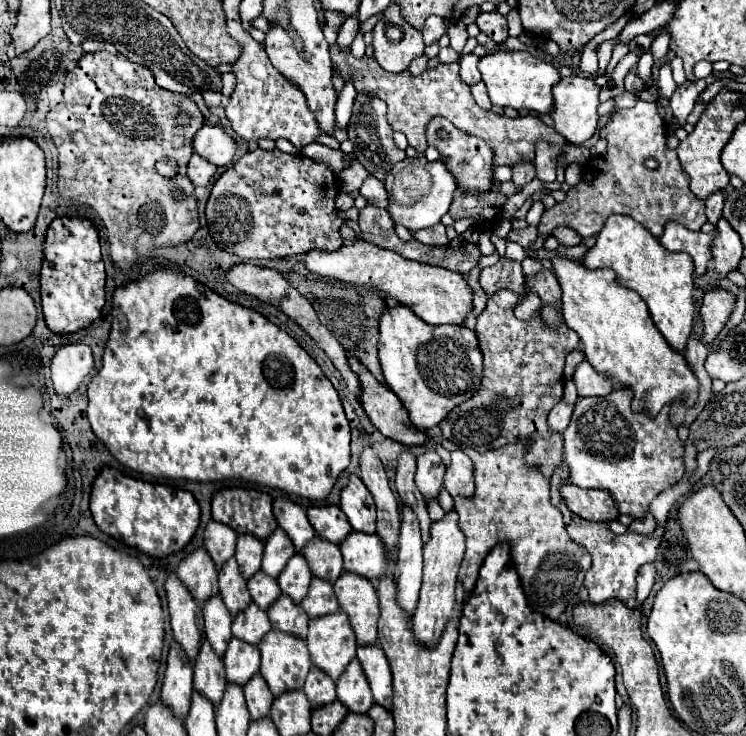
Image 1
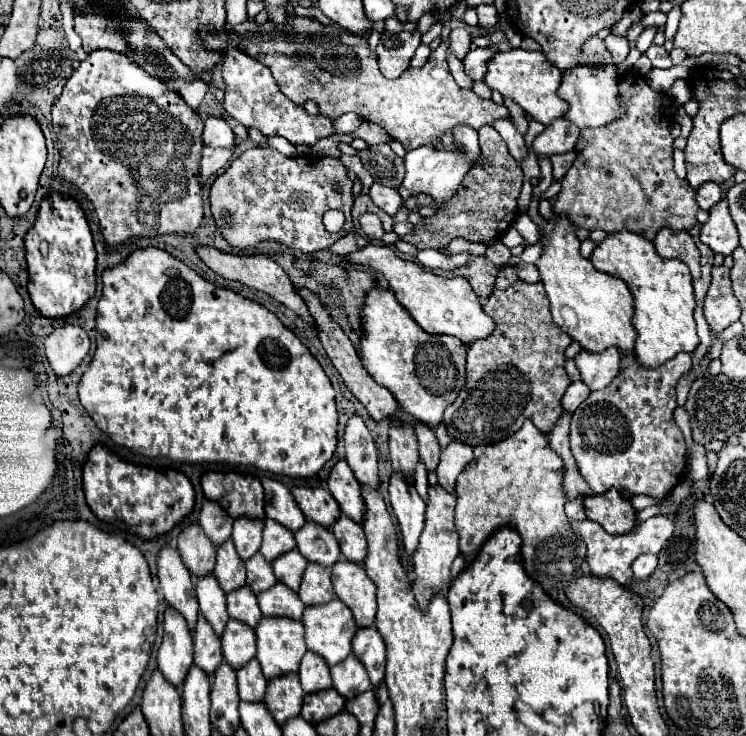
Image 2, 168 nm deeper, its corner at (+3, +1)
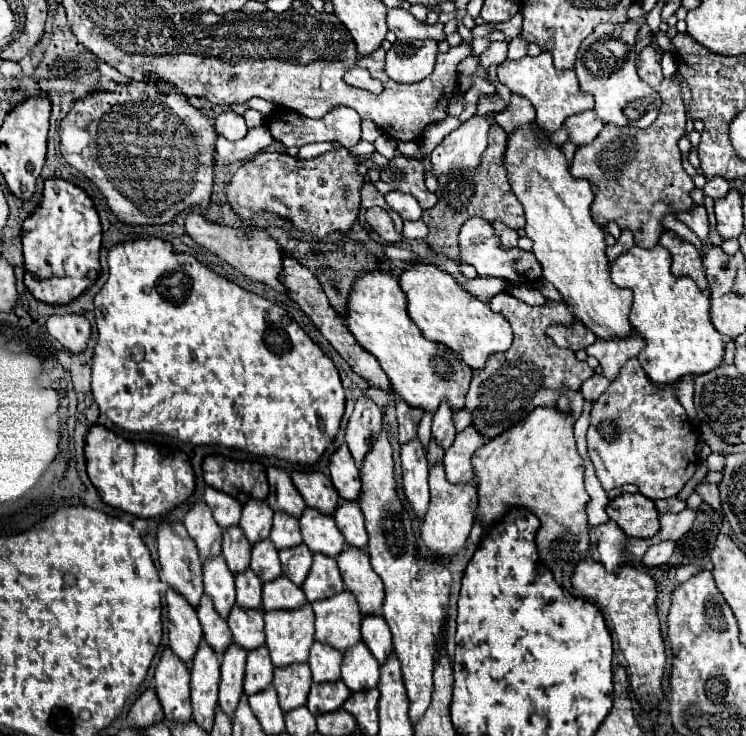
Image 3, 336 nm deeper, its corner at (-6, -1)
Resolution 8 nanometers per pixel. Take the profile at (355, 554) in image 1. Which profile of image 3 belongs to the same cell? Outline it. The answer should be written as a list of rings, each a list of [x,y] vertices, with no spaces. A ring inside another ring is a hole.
[[[342,502],[334,510],[334,520],[338,528],[342,530],[346,542],[356,548],[366,548],[368,544],[368,534],[364,528],[364,516],[358,506],[358,502]]]

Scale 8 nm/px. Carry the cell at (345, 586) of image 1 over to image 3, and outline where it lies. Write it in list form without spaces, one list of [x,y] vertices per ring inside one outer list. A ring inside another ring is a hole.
[[[346,546],[336,558],[346,588],[356,596],[362,614],[376,614],[382,608],[384,584],[372,570],[364,548]]]

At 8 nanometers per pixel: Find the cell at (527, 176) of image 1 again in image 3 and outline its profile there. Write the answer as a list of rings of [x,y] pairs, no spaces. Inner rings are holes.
[[[512,94],[506,110],[502,110],[500,116],[496,118],[496,124],[500,124],[506,132],[514,132],[518,126],[526,122],[534,122],[534,118],[536,118],[536,112],[532,104],[526,98]]]

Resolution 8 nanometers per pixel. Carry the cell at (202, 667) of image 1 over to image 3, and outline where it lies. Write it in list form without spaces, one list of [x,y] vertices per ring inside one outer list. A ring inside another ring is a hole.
[[[204,594],[200,598],[196,612],[198,612],[198,620],[200,620],[202,630],[204,630],[204,638],[214,648],[216,654],[224,654],[224,650],[232,642],[232,632],[230,632],[226,620],[216,612],[210,596]]]

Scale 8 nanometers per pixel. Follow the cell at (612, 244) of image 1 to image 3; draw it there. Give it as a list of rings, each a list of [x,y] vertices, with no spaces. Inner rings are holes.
[[[660,244],[650,250],[632,246],[610,268],[612,282],[618,288],[634,292],[630,324],[646,340],[646,348],[638,354],[638,360],[654,384],[674,384],[688,374],[706,374],[724,360],[722,336],[708,318],[708,296],[698,290],[694,280],[672,276],[670,262],[670,252]]]

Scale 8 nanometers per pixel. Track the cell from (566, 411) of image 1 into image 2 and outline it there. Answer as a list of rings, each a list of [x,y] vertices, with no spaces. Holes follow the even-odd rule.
[[[579,380],[579,382],[573,382],[569,388],[567,388],[567,392],[565,392],[565,396],[563,396],[563,400],[561,400],[561,406],[563,406],[563,412],[565,414],[573,414],[575,410],[577,410],[577,406],[589,396],[589,388]]]

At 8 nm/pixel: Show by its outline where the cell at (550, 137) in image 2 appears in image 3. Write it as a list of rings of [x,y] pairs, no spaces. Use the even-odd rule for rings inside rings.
[[[592,110],[574,114],[564,124],[568,126],[570,142],[576,142],[578,146],[590,144],[600,134],[600,130],[604,128],[604,122]]]

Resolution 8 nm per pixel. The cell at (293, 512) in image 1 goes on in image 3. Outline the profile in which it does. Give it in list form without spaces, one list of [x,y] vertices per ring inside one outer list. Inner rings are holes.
[[[270,466],[270,468],[266,468],[266,476],[268,476],[268,484],[270,484],[270,494],[266,500],[270,502],[270,506],[274,510],[288,512],[294,518],[300,518],[306,504],[304,504],[300,492],[294,488],[288,472],[282,468]]]

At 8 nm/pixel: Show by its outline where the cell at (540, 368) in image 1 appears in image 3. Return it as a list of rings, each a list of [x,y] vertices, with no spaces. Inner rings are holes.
[[[500,292],[490,300],[490,308],[508,318],[514,330],[514,342],[510,350],[494,354],[482,372],[474,372],[466,394],[466,410],[474,414],[472,426],[476,426],[484,438],[502,434],[538,406],[554,406],[564,386],[580,390],[582,382],[594,374],[588,362],[580,362],[572,350],[558,348],[554,340],[546,336],[546,328],[552,324],[572,324],[572,314],[564,302],[528,306],[522,300]],[[482,374],[486,380],[482,380]]]

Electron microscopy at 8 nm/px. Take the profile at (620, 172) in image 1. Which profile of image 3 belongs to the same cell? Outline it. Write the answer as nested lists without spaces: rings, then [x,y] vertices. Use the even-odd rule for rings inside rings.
[[[654,46],[654,88],[660,90],[662,96],[662,112],[656,118],[656,122],[646,128],[618,128],[616,124],[606,124],[604,130],[590,142],[584,144],[576,150],[574,160],[570,164],[570,172],[576,178],[586,178],[592,186],[594,192],[594,204],[592,204],[592,218],[600,224],[606,226],[608,222],[616,222],[622,230],[628,228],[634,232],[634,240],[638,246],[642,248],[654,248],[658,244],[660,234],[664,232],[662,228],[662,216],[664,214],[672,214],[674,210],[690,210],[696,204],[690,198],[690,192],[694,190],[694,182],[692,178],[684,172],[682,168],[682,160],[680,160],[680,150],[678,150],[678,140],[682,138],[684,126],[686,126],[686,106],[680,94],[680,82],[672,76],[672,78],[664,78],[660,74],[660,58],[662,58],[662,50],[658,46]]]

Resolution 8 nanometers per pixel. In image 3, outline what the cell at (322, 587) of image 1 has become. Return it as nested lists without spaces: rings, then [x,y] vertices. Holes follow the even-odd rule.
[[[314,554],[314,562],[302,584],[302,590],[308,598],[308,602],[330,598],[330,596],[342,592],[344,584],[342,584],[342,576],[340,576],[336,560],[330,556]]]

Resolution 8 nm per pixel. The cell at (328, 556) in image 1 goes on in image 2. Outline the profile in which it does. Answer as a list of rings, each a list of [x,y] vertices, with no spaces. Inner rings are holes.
[[[307,522],[299,532],[295,532],[297,550],[313,564],[321,564],[331,568],[339,558],[339,546],[329,528],[317,526],[315,522]]]

